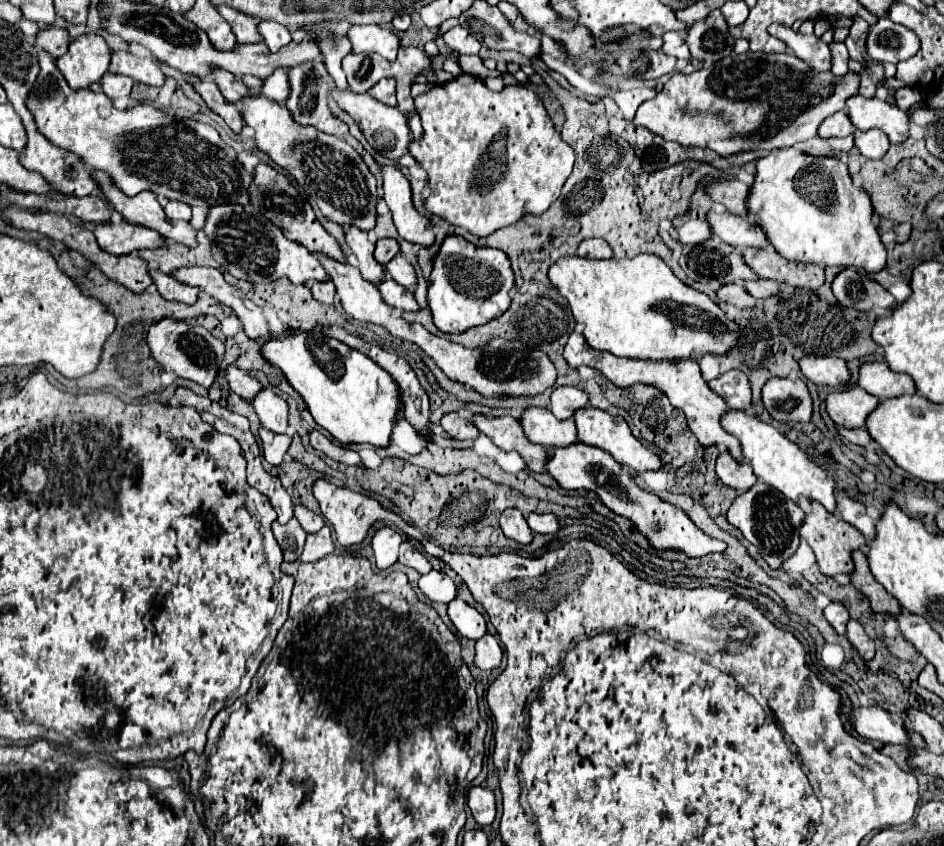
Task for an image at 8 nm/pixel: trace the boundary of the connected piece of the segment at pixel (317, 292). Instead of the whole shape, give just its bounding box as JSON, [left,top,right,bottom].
[311,281,335,305]

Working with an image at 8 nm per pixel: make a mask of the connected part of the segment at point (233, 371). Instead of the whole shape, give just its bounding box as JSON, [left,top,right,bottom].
[225,365,261,399]

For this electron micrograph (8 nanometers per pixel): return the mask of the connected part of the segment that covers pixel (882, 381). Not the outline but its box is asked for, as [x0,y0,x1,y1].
[859,363,915,399]

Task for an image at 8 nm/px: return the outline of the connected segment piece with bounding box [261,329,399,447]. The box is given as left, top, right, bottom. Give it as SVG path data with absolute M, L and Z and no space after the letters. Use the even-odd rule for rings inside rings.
M293 329L287 337L269 337L261 355L277 367L289 385L303 397L315 423L327 429L339 443L369 443L387 447L391 425L399 413L397 387L387 371L375 365L367 355L343 345L337 339L317 331Z

